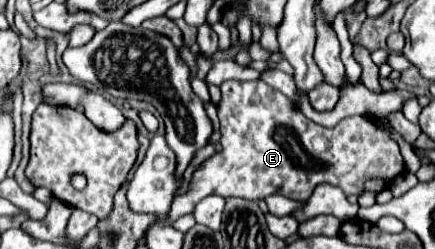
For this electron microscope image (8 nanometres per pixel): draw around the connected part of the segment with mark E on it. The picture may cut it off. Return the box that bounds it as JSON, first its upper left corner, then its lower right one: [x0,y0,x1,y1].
[161,80,405,224]

